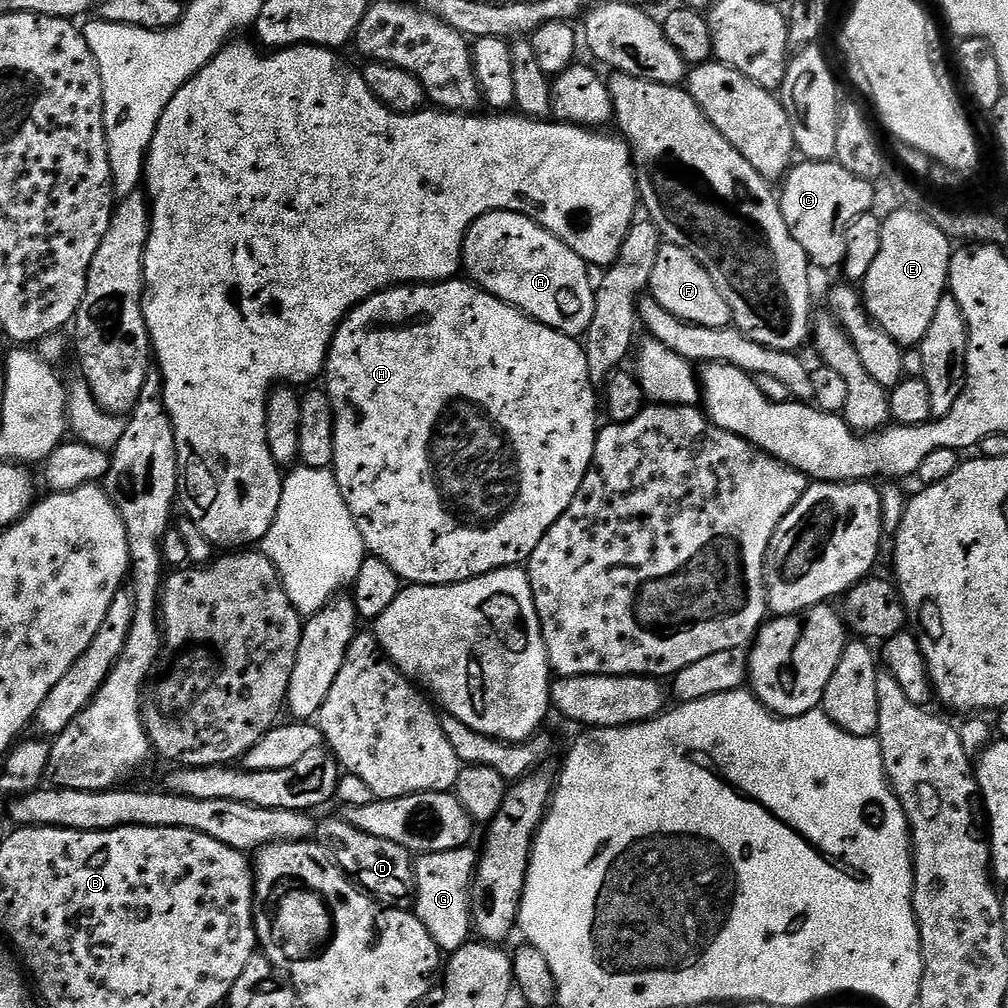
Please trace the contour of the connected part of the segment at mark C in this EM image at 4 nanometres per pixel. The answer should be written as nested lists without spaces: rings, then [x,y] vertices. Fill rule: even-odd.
[[[801,159],[788,169],[782,180],[783,184],[784,189],[779,189],[778,199],[782,218],[786,218],[786,226],[794,238],[794,242],[798,242],[798,246],[802,246],[802,250],[806,250],[809,261],[815,267],[817,264],[820,268],[839,269],[846,258],[846,234],[850,230],[850,226],[859,216],[873,211],[872,203],[876,200],[876,192],[872,189],[875,188],[873,181],[855,176],[850,170],[846,170],[832,160]]]

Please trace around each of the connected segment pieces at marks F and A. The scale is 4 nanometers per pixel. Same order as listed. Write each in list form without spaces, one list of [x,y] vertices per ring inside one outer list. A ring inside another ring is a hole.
[[[661,243],[648,288],[663,308],[686,322],[715,328],[726,328],[732,324],[732,311],[726,298],[722,298],[718,286],[714,286],[714,278],[710,278],[708,271],[696,261],[694,254],[690,254],[682,246]]]
[[[491,212],[475,220],[464,239],[462,268],[465,273],[468,271],[467,279],[477,288],[567,336],[583,337],[594,318],[596,289],[594,280],[588,277],[589,265],[553,232],[547,232],[521,212]]]

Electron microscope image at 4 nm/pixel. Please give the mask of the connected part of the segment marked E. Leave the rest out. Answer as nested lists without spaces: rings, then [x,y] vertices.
[[[895,210],[882,226],[882,250],[862,282],[862,299],[872,321],[901,346],[916,346],[930,330],[934,310],[948,286],[953,245],[935,222],[920,210]]]

